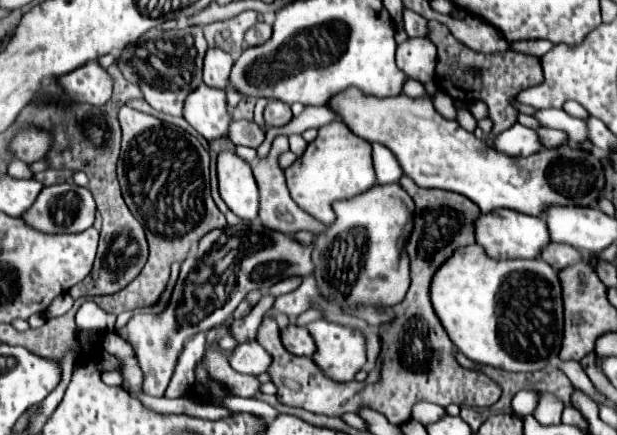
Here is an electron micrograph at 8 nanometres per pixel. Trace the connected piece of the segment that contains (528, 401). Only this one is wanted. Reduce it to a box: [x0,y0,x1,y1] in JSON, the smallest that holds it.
[511,391,537,417]

